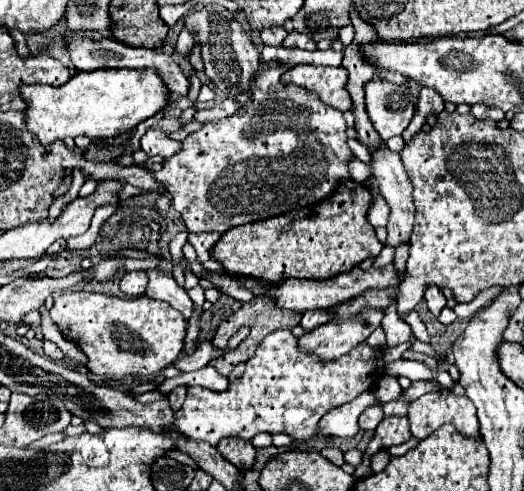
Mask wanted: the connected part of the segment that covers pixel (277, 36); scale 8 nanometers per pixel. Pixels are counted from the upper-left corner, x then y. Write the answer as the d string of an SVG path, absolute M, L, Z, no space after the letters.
M267 26L261 30L261 40L267 46L281 46L285 36L287 36L287 30L283 26Z

